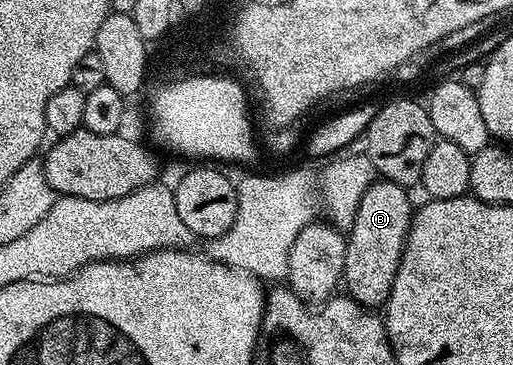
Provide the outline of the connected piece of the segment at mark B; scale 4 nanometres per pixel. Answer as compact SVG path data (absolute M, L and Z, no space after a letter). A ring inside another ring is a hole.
M376 181L365 191L365 197L361 197L361 205L357 205L357 217L353 221L351 230L346 232L345 238L347 248L345 249L345 269L341 280L346 294L355 299L362 307L379 309L384 306L393 289L393 277L397 277L397 269L401 265L403 250L407 244L407 230L411 227L411 216L413 206L408 188L388 183L386 181Z

